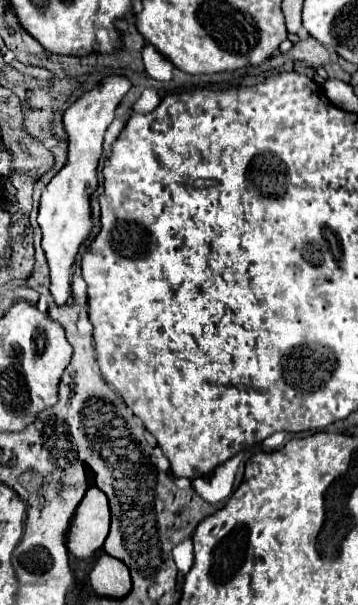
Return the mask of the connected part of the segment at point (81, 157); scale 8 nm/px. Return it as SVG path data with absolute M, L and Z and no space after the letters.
M110 74L102 78L102 82L84 92L70 108L64 112L64 130L68 134L68 158L64 168L48 182L46 190L42 192L40 210L38 210L38 224L42 230L42 248L46 252L48 264L50 264L50 292L58 304L64 304L68 300L70 292L70 268L76 260L78 248L82 240L90 234L92 220L90 220L90 194L98 186L96 180L96 168L98 158L102 154L102 142L104 132L114 120L114 110L120 104L120 100L130 90L130 80L126 76Z

